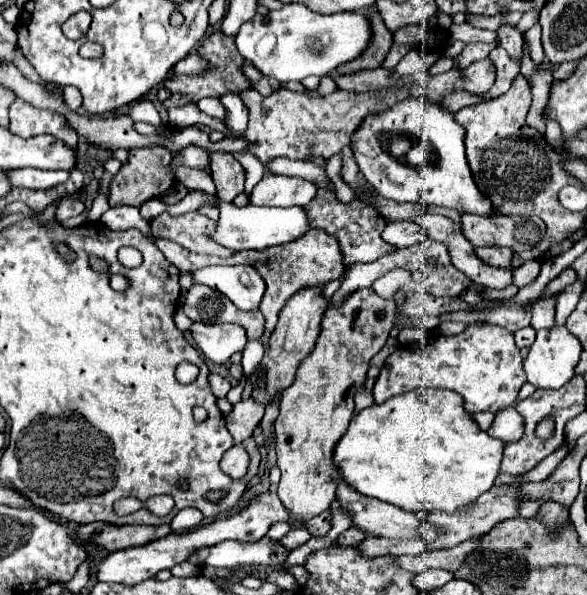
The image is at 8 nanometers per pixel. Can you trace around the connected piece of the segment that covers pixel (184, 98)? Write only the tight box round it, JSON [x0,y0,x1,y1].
[165,31,251,107]

